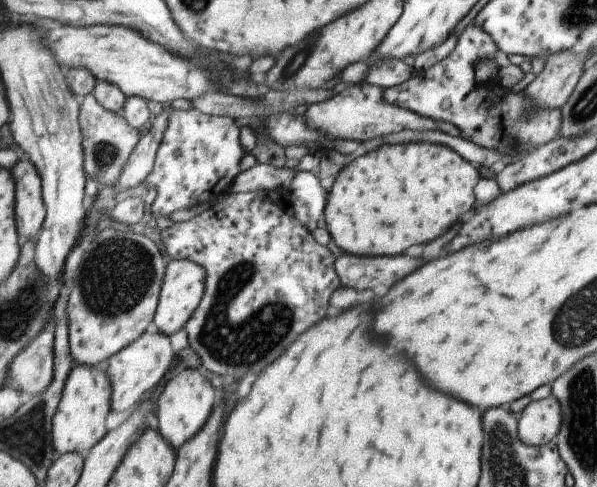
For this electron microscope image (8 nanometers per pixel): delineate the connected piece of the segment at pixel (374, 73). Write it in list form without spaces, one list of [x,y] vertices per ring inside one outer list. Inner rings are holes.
[[[376,60],[371,67],[366,81],[385,90],[404,84],[414,76],[414,71],[403,60]]]

